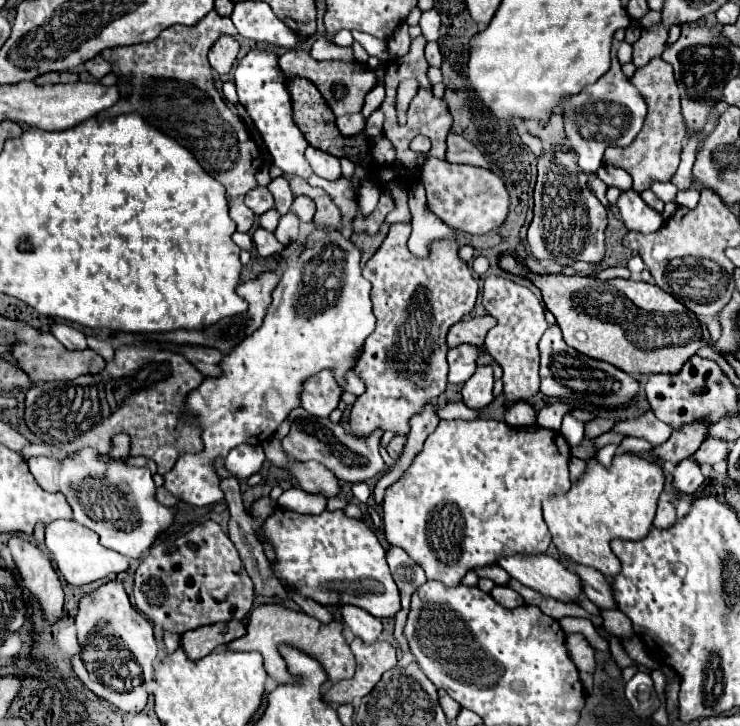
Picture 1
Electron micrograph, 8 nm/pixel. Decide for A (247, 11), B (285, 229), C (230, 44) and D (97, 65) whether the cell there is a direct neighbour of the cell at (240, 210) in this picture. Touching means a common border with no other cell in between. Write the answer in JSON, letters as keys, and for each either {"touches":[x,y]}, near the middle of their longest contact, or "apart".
{"A":{"touches":[234,24]},"B":"apart","C":{"touches":[211,48]},"D":{"touches":[106,62]}}

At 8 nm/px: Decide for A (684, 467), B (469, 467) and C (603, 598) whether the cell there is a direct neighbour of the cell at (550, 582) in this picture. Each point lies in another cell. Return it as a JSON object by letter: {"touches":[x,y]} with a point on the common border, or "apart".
{"A":"apart","B":{"touches":[520,554]},"C":{"touches":[582,582]}}

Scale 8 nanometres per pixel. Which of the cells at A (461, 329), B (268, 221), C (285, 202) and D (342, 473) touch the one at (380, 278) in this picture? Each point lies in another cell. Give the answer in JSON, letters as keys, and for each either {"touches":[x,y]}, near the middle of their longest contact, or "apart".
{"A":{"touches":[448,331]},"B":"apart","C":"apart","D":{"touches":[364,437]}}

